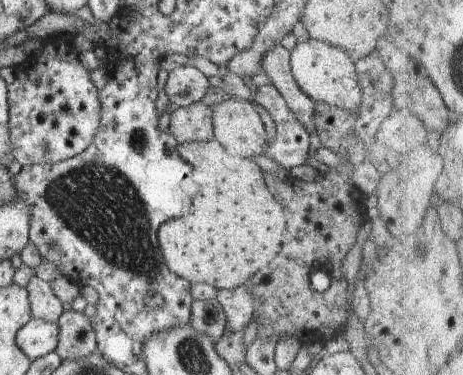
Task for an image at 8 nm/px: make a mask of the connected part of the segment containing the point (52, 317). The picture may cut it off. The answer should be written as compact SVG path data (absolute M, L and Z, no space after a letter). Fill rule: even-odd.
M33 276L26 286L26 290L30 301L31 317L57 324L59 316L66 307L53 293L51 284L37 276Z

